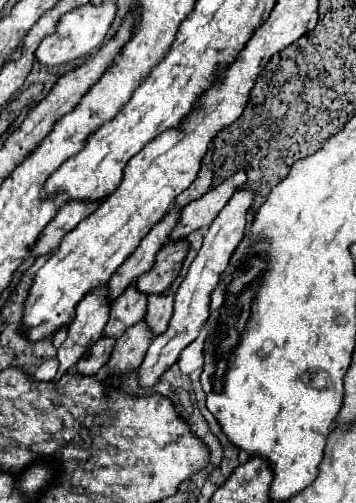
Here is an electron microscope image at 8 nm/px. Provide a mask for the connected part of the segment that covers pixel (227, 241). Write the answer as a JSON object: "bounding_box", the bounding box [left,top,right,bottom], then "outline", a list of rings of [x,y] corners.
{"bounding_box":[138,189,254,387],"outline":[[[250,189],[236,191],[232,195],[232,199],[226,203],[226,207],[218,213],[214,223],[208,227],[208,231],[204,235],[204,243],[202,243],[198,255],[196,255],[196,259],[192,261],[186,279],[180,283],[180,287],[174,295],[174,315],[170,319],[170,325],[162,335],[152,339],[152,343],[146,351],[146,357],[144,357],[144,361],[138,369],[140,387],[154,387],[160,381],[162,373],[166,373],[166,369],[178,361],[180,351],[198,337],[198,331],[200,331],[202,323],[208,319],[210,293],[218,285],[222,271],[226,269],[234,249],[238,247],[238,243],[242,239],[244,225],[246,225],[246,213],[250,209],[252,199],[254,199],[254,193]]]}

